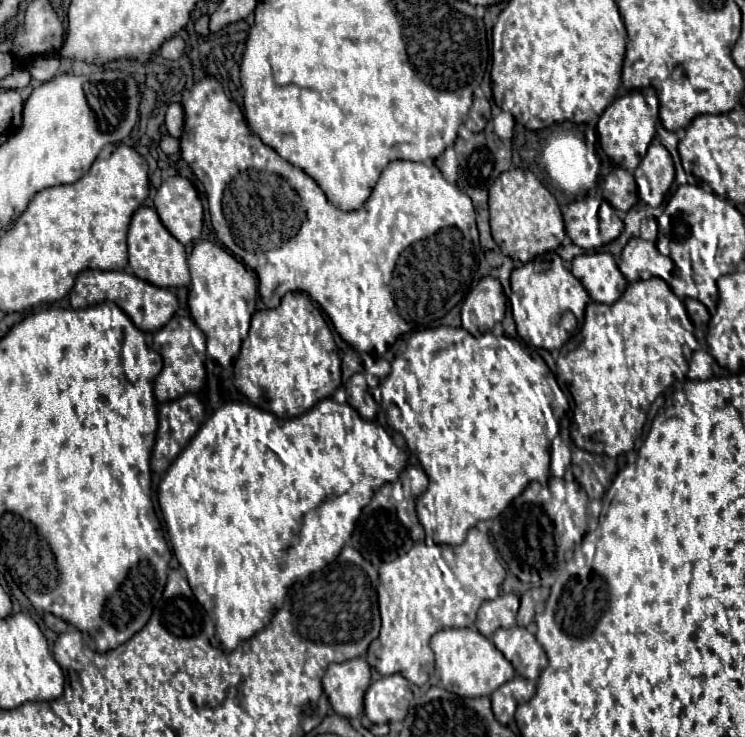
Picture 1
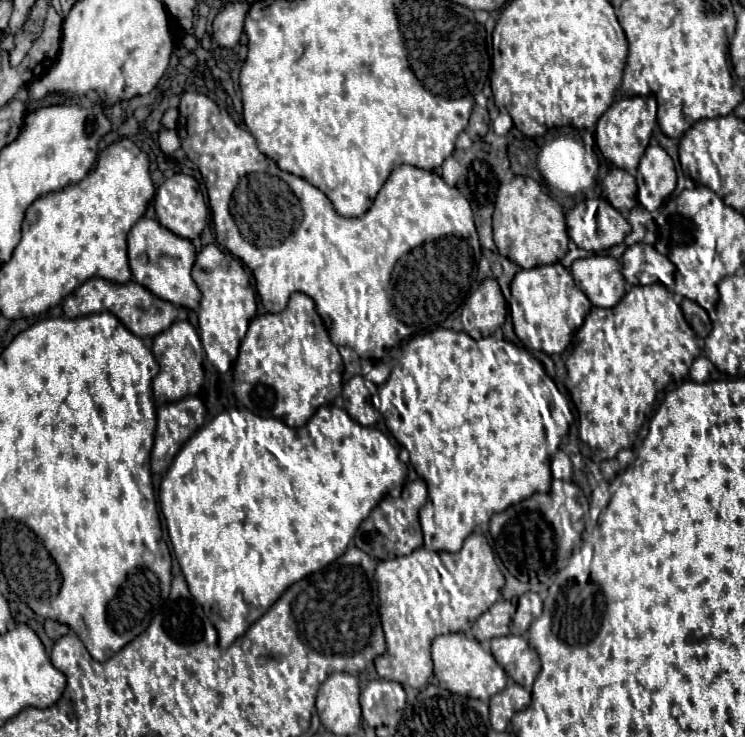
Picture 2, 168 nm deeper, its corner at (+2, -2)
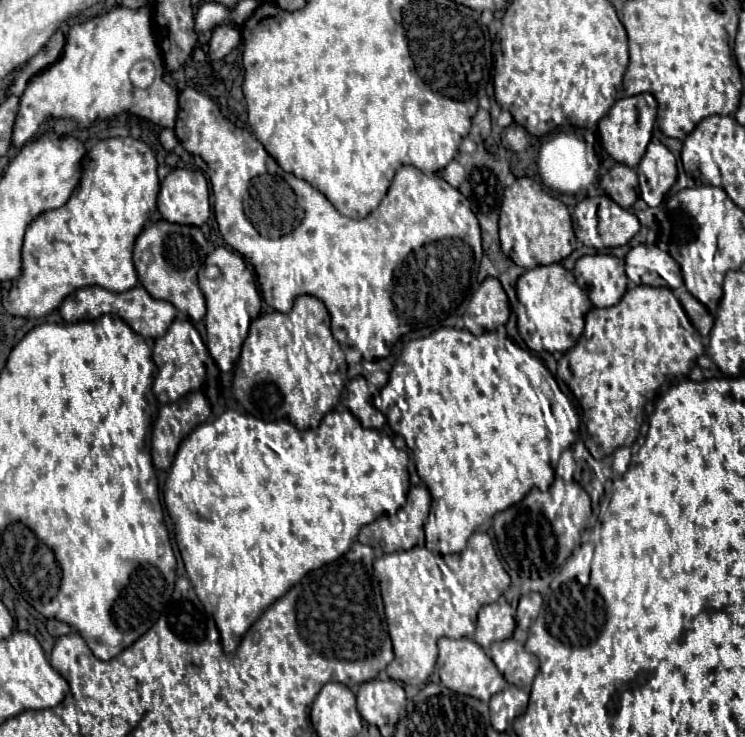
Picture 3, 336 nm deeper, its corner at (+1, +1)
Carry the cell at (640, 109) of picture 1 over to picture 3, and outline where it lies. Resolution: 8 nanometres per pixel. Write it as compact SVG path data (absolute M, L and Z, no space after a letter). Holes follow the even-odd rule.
M650 93L618 99L612 105L612 109L608 111L608 115L602 117L602 121L599 121L598 139L602 147L608 151L610 157L614 157L622 165L628 165L628 167L636 169L642 155L644 155L644 151L646 151L646 145L652 137L656 115L657 102Z

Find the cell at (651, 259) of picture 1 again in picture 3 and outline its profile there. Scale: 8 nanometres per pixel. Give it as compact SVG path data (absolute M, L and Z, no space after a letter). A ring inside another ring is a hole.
M638 245L626 255L626 275L636 285L678 289L682 285L680 265L656 245Z

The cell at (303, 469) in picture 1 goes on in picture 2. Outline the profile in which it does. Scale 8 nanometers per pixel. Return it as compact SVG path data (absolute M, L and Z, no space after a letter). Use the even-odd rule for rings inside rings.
M321 406L305 426L289 428L283 420L277 418L261 418L249 410L227 410L215 416L211 422L201 426L179 450L175 456L171 470L165 474L158 491L158 504L165 516L167 530L173 554L189 584L191 596L205 608L205 614L211 618L218 634L218 644L221 650L227 650L239 636L243 636L253 622L257 622L275 602L277 598L297 580L313 574L325 566L329 566L337 556L341 556L351 542L359 524L369 516L371 508L379 502L381 496L391 494L399 496L405 484L407 466L399 460L398 450L388 435L379 432L377 428L367 428L349 418L349 414L337 406Z

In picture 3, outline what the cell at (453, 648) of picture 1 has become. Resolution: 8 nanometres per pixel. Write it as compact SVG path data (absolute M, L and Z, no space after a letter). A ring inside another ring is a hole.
M442 637L442 639L438 639L438 651L440 651L440 655L438 655L436 669L438 669L442 685L446 685L448 689L462 693L462 695L476 697L480 701L488 701L494 693L500 693L506 687L502 673L498 673L492 659L484 653L484 649L476 641L472 641L468 637L462 637L462 639Z

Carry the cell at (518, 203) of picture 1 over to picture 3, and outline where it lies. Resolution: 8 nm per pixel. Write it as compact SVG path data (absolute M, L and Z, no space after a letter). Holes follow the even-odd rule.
M530 177L516 179L514 185L506 189L500 207L500 245L502 251L524 269L560 263L576 249L576 235L568 207L560 199L550 197L538 181Z

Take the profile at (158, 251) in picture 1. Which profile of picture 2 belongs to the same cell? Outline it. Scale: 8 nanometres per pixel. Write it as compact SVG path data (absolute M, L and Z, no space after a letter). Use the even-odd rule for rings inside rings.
M141 218L127 236L129 244L129 266L133 272L133 280L145 288L149 288L155 296L161 296L163 300L169 300L179 306L195 308L199 304L201 292L197 290L191 268L195 262L195 248L189 240L179 238L177 234L169 232L165 226L161 226L157 220Z

